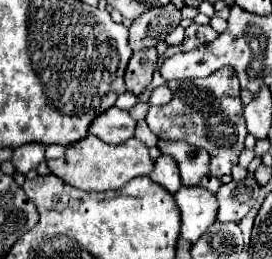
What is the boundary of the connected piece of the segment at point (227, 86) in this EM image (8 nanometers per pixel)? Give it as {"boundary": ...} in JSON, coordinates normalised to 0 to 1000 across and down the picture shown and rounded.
{"boundary":[[[820,259],[739,313],[607,313],[577,282],[585,274],[570,274],[563,320],[511,367],[511,390],[540,398],[555,375],[555,351],[585,328],[614,328],[636,351],[636,382],[592,413],[570,413],[570,405],[548,413],[548,436],[540,436],[548,498],[585,537],[688,544],[717,568],[761,575],[776,598],[776,676],[783,683],[842,676],[849,645],[871,637],[871,614],[893,583],[893,544],[908,529],[893,398],[879,382],[886,336],[864,297],[864,274],[842,259]]]}

